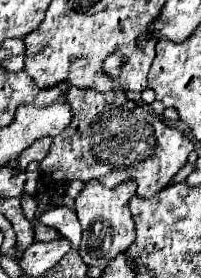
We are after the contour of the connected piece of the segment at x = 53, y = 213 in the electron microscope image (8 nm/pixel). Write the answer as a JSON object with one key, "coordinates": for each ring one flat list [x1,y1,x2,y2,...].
{"coordinates":[[41,199,39,209,45,209,41,213,41,223,55,227,65,239,71,241,71,247,77,249,81,241,81,225,77,219,77,211,73,207,47,207,45,199]]}

